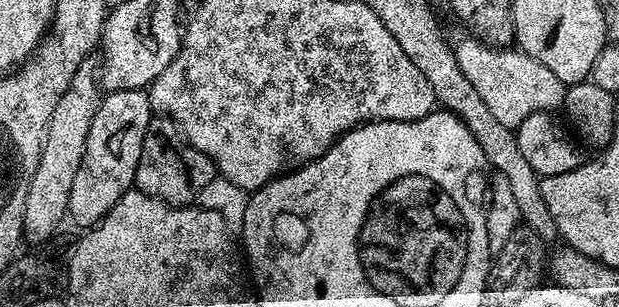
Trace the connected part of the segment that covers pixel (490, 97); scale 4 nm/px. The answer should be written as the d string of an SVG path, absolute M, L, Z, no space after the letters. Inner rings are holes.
M470 40L455 46L457 64L465 72L469 84L477 88L477 96L485 100L485 105L501 124L512 128L519 125L534 113L555 112L564 105L565 87L549 68L545 68L533 56L524 54L518 48L500 48L489 46L486 42Z

